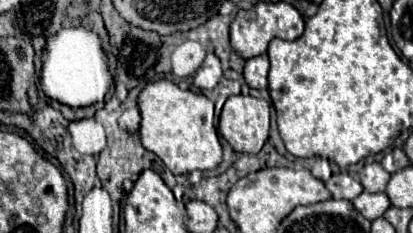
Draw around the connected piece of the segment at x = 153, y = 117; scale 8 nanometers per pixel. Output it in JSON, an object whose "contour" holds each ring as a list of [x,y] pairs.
{"contour":[[[160,79],[142,89],[138,95],[138,107],[142,115],[138,131],[142,145],[156,153],[174,175],[196,169],[208,171],[220,165],[222,147],[218,141],[217,127],[214,127],[214,103],[208,97],[190,89],[180,89],[174,81]]]}

